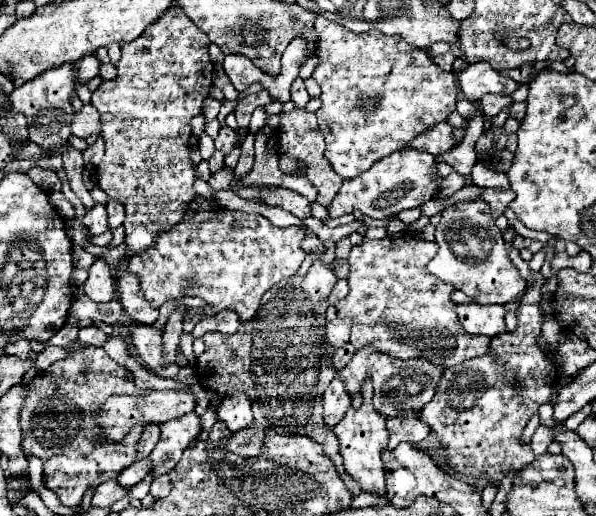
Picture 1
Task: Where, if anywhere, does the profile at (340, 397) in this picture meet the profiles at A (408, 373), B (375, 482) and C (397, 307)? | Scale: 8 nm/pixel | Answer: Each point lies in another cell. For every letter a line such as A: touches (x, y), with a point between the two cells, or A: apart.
A: touches (345, 388)
B: touches (342, 417)
C: apart

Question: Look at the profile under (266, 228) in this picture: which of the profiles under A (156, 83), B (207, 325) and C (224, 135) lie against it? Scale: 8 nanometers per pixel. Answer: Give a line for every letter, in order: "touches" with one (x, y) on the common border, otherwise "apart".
A: touches (156, 238)
B: touches (232, 310)
C: apart

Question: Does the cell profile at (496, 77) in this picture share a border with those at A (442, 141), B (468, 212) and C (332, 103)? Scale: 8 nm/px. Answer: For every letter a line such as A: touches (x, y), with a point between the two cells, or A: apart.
A: apart
B: apart
C: touches (457, 84)

